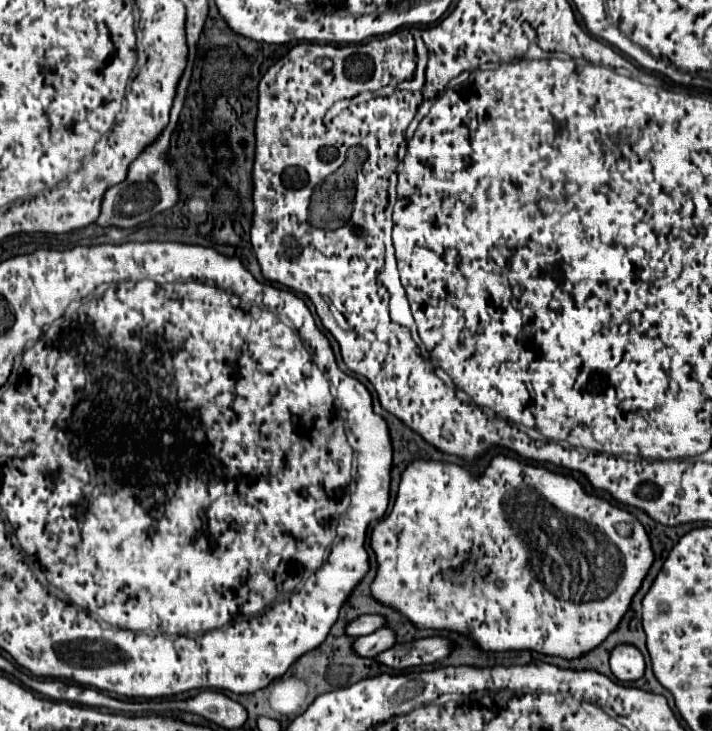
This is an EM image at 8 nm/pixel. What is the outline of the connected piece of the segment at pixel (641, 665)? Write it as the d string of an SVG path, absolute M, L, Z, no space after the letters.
M617 645L609 657L611 671L619 681L635 681L645 671L645 659L635 645Z

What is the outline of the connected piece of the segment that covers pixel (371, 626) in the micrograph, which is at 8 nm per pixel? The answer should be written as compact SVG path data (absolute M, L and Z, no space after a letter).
M361 615L359 619L355 619L355 621L351 621L351 623L347 625L347 633L349 633L351 637L369 635L369 633L381 629L381 627L385 625L385 621L387 621L387 619L385 619L383 615Z

